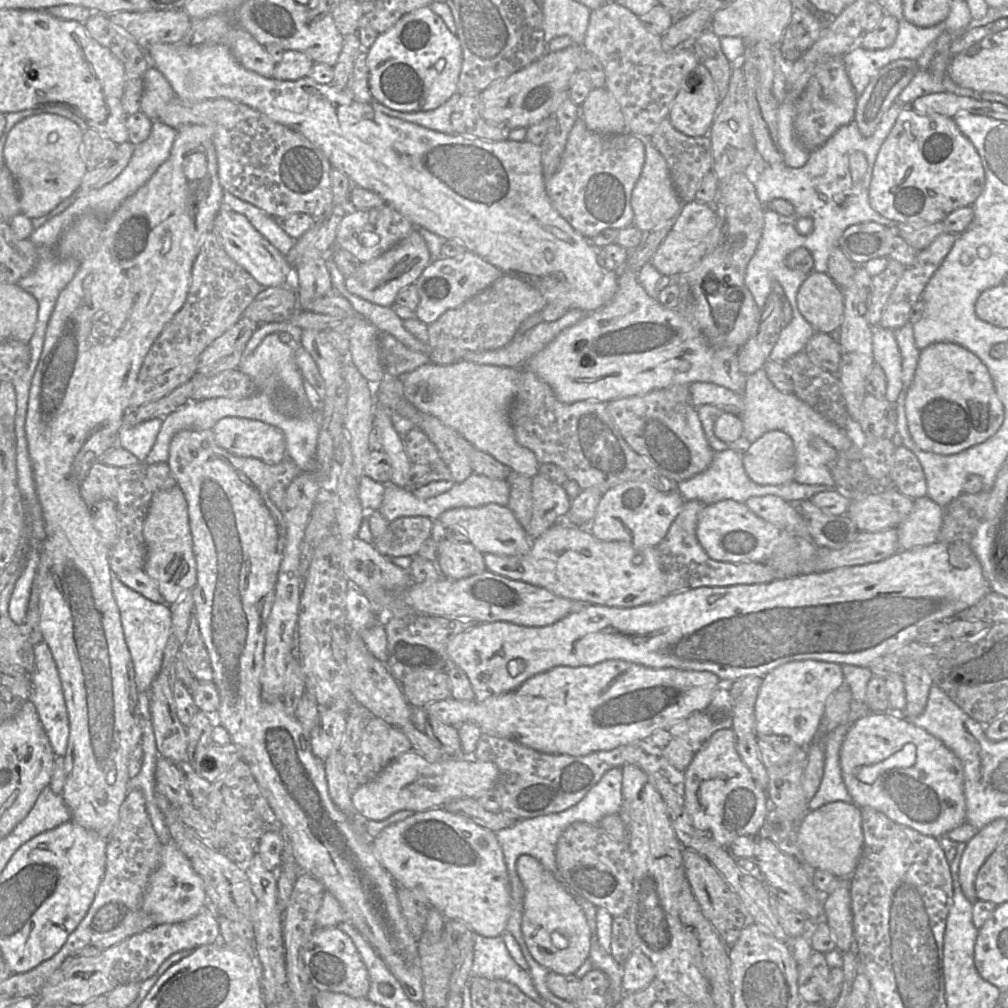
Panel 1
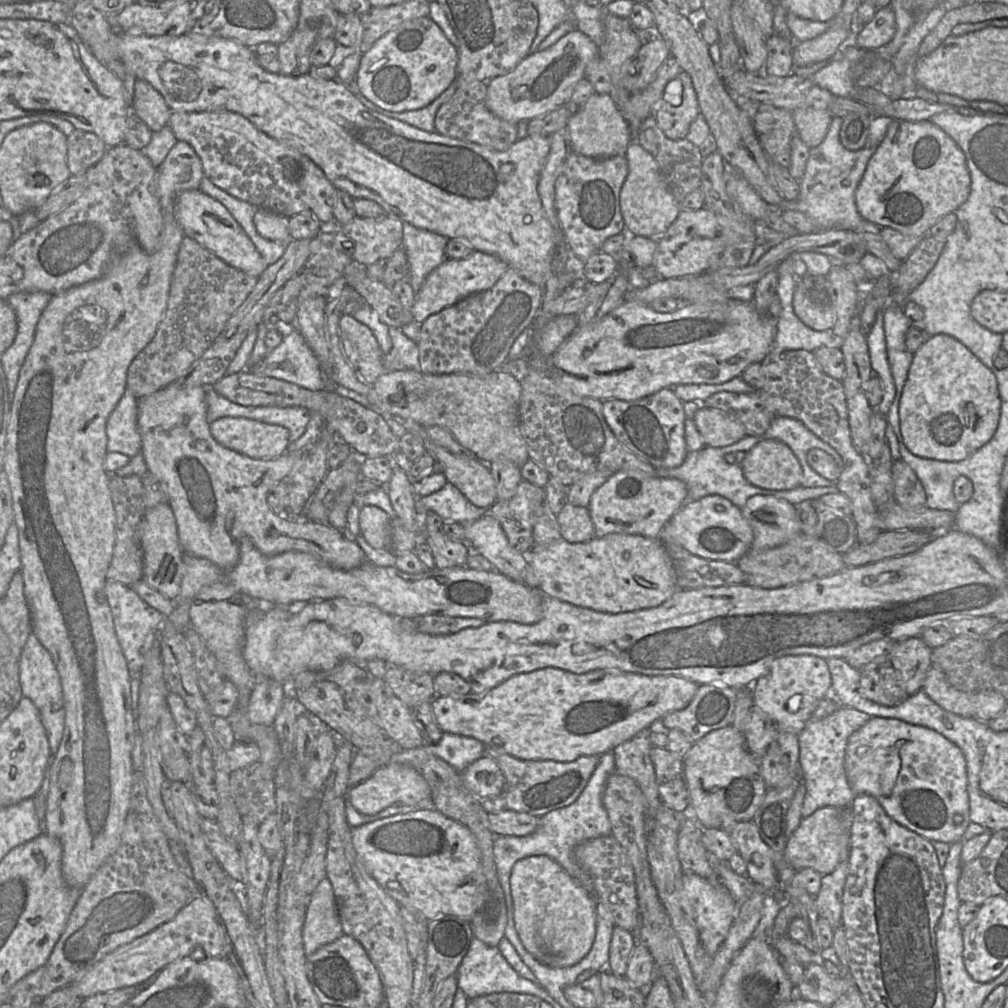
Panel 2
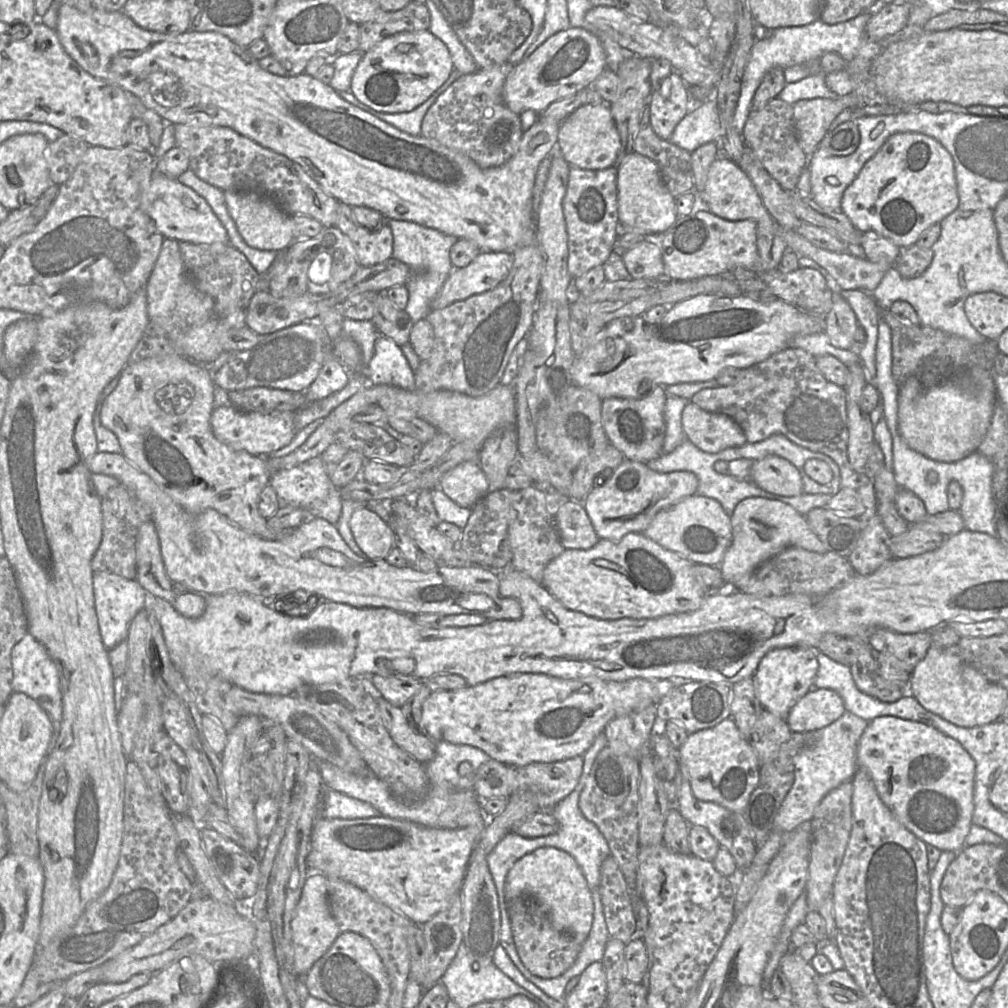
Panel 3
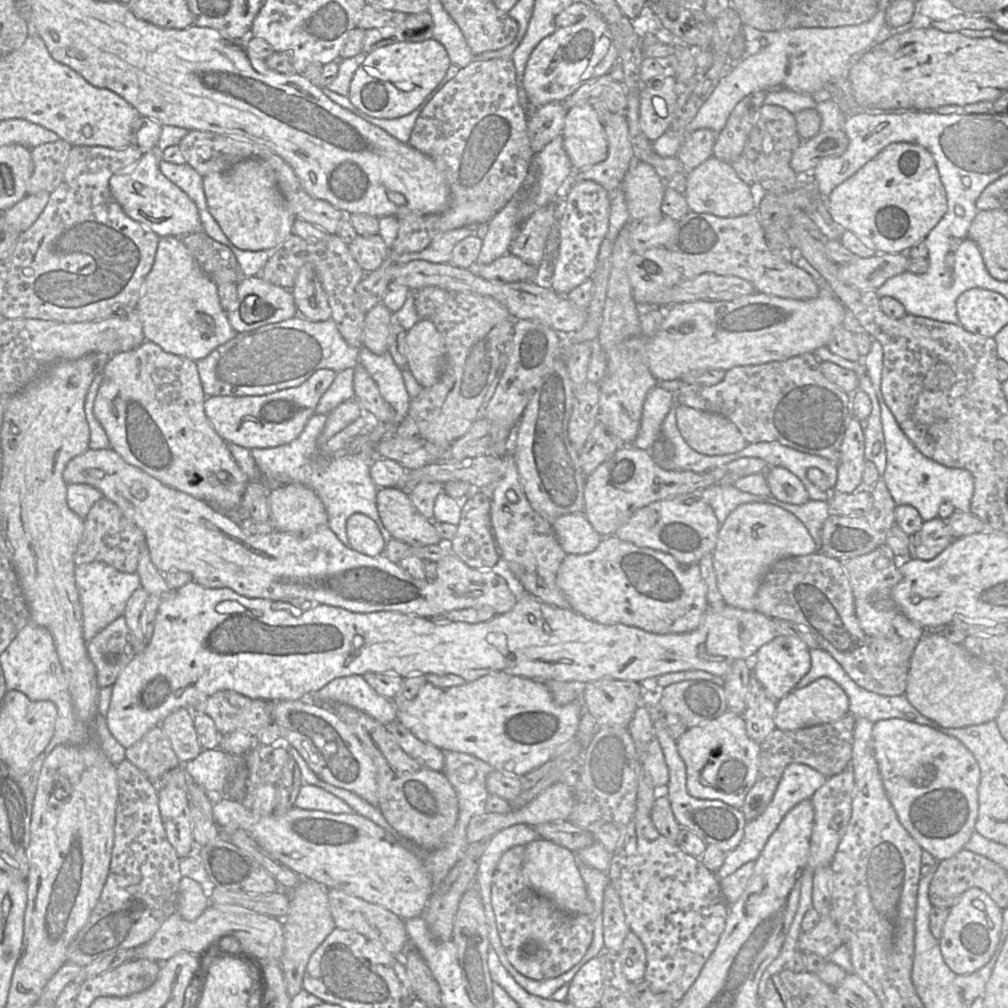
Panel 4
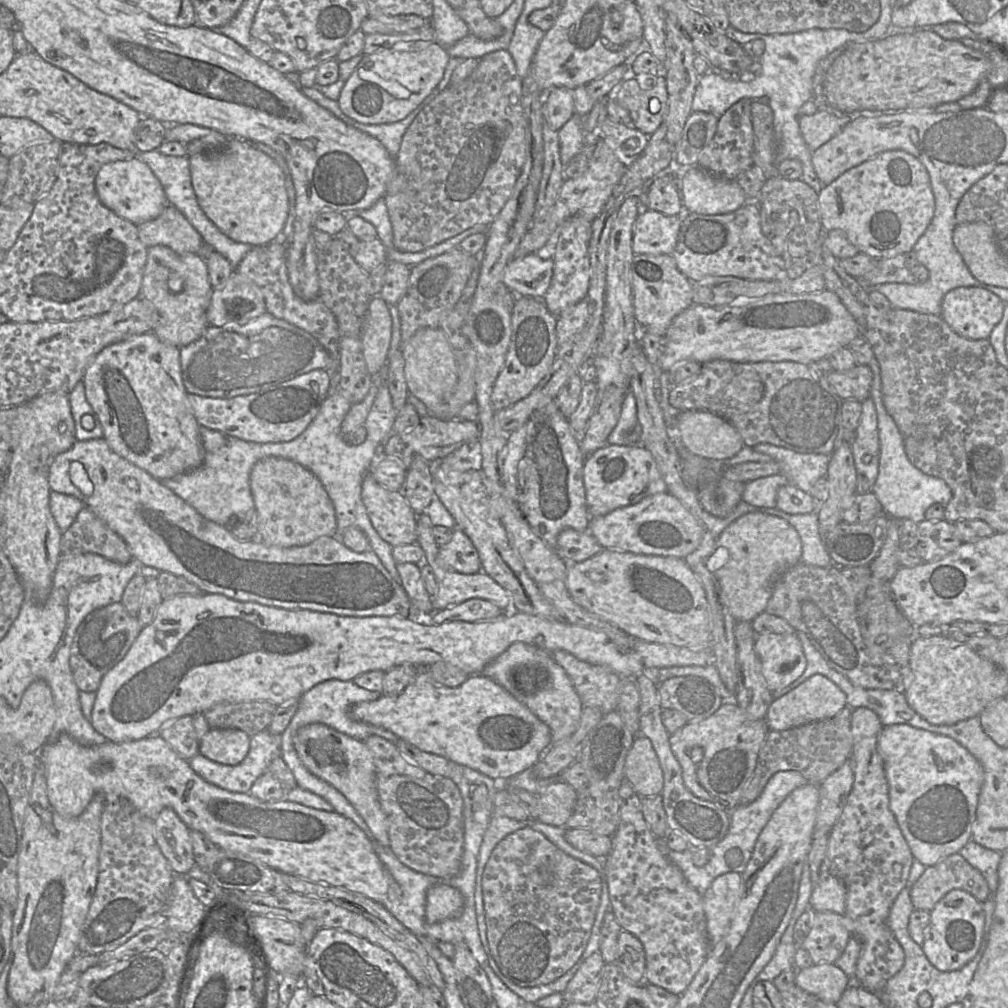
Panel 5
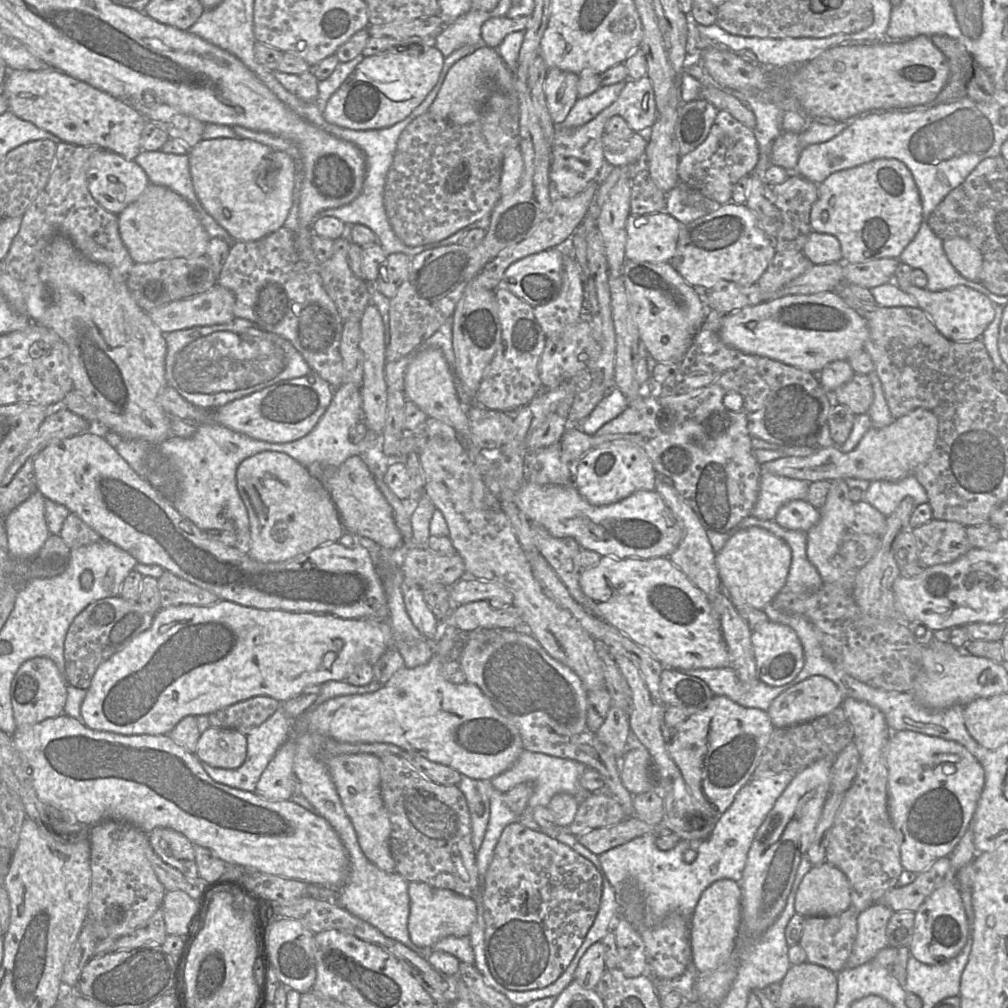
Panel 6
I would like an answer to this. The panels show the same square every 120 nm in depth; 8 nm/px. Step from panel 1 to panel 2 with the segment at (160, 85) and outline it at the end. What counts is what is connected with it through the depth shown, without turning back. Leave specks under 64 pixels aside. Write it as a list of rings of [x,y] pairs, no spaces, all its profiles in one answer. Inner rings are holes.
[[[136,80],[131,113],[136,114],[151,132],[157,132],[168,124],[172,111],[151,84],[144,80]]]

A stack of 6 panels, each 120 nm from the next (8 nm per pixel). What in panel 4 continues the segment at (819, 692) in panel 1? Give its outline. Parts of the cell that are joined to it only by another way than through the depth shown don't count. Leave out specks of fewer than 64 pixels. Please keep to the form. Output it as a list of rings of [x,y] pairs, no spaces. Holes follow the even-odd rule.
[[[776,636],[762,645],[754,655],[751,671],[766,693],[778,701],[795,689],[799,680],[811,666],[809,648],[800,639],[791,636]]]

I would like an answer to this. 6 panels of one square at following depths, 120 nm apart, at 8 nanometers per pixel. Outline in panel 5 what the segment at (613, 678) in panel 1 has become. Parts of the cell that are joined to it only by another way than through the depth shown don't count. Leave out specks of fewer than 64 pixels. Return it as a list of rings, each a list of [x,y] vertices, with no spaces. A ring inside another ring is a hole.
[[[421,671],[401,693],[381,694],[376,700],[356,704],[350,709],[350,715],[355,721],[393,732],[421,751],[442,756],[496,781],[506,781],[534,766],[552,744],[549,727],[503,687],[482,674],[470,676],[458,687],[446,687],[435,682],[428,671]]]

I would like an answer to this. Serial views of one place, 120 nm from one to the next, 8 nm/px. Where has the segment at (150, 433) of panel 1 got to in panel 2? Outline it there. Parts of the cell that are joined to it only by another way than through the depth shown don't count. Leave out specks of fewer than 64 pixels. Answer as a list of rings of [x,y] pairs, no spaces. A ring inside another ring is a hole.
[[[126,390],[106,423],[107,451],[120,452],[130,458],[141,451],[137,427],[138,399]]]

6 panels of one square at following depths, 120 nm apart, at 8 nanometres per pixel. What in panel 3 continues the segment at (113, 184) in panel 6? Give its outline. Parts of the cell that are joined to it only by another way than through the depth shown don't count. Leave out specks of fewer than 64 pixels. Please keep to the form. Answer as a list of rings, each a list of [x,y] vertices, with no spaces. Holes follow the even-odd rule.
[[[154,170],[142,196],[142,207],[165,237],[194,244],[228,243],[227,231],[209,204],[190,187]]]

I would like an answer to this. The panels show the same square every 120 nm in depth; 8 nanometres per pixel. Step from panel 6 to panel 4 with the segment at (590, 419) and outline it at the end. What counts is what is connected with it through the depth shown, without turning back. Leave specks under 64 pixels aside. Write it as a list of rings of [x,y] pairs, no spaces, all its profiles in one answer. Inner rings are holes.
[[[661,385],[650,390],[644,401],[638,435],[631,445],[650,450],[656,441],[662,438],[662,423],[672,405],[674,405],[672,392]]]

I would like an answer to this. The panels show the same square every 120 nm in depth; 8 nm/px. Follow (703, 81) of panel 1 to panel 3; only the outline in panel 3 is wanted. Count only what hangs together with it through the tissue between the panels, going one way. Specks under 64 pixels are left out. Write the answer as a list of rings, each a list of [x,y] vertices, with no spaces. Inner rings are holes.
[[[677,72],[664,78],[659,90],[652,91],[650,123],[663,140],[669,141],[673,131],[688,113],[687,85]]]

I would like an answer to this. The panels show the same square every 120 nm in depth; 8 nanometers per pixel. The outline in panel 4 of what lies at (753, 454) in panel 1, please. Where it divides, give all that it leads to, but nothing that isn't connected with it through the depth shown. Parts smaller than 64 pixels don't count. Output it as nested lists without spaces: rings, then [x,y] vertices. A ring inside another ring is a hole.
[[[768,467],[764,472],[771,495],[782,502],[800,505],[809,500],[801,480],[784,467]]]

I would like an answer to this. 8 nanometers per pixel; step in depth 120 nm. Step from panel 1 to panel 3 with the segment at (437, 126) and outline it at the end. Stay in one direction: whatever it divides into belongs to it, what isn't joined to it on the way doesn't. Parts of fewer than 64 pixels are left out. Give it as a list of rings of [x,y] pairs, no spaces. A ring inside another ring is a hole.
[[[454,68],[446,82],[439,87],[424,103],[412,111],[402,113],[384,113],[371,109],[368,113],[403,132],[406,132],[412,136],[418,136],[421,134],[422,120],[428,109],[436,101],[439,95],[441,95],[461,75],[463,74]]]

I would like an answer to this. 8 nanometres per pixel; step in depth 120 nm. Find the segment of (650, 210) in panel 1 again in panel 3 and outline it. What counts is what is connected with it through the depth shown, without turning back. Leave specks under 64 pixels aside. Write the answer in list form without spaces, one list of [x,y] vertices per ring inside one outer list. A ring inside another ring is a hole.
[[[632,152],[618,168],[619,222],[627,230],[646,236],[661,236],[677,219],[675,198],[664,184],[658,165],[650,158]]]

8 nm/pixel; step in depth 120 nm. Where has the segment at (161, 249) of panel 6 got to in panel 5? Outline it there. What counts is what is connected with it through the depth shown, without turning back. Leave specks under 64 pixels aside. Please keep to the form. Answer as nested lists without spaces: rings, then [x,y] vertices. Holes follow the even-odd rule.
[[[169,204],[156,218],[137,225],[138,236],[147,247],[163,245],[178,254],[198,254],[204,241],[185,216]]]

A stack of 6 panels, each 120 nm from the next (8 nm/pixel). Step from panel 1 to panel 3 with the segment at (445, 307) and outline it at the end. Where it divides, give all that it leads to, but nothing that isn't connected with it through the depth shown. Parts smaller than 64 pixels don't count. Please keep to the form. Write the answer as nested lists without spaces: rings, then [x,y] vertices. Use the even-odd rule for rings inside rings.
[[[481,251],[467,266],[452,269],[431,303],[431,309],[441,309],[495,288],[507,277],[512,265],[511,252]]]

